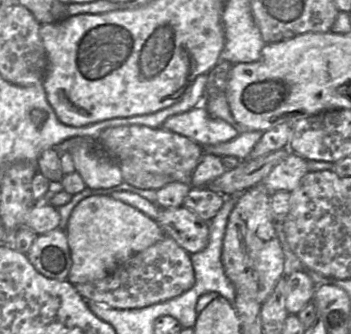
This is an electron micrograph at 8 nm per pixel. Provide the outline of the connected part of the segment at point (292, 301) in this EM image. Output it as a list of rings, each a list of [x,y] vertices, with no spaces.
[[[302,271],[286,275],[286,309],[289,314],[298,314],[307,304],[312,303],[317,285]]]

